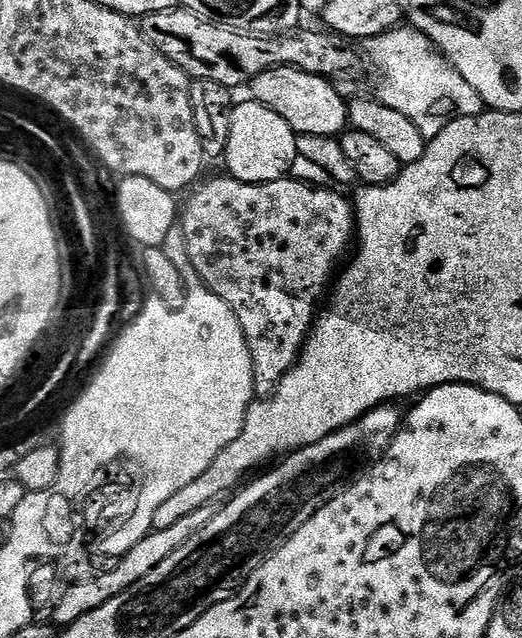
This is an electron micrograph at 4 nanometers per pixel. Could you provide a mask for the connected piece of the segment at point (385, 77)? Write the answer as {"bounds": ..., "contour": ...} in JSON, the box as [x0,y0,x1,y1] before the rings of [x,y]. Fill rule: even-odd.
{"bounds":[370,27,485,139],"contour":[[[396,27],[381,34],[380,37],[370,38],[370,45],[371,61],[375,64],[376,71],[379,72],[378,101],[385,103],[385,107],[393,107],[393,111],[401,111],[401,115],[411,120],[413,127],[417,127],[417,131],[421,131],[423,137],[437,139],[447,126],[455,124],[457,119],[477,117],[484,112],[485,106],[481,95],[477,95],[477,91],[473,91],[469,83],[465,83],[461,71],[452,67],[450,61],[423,33],[410,27]]]}

